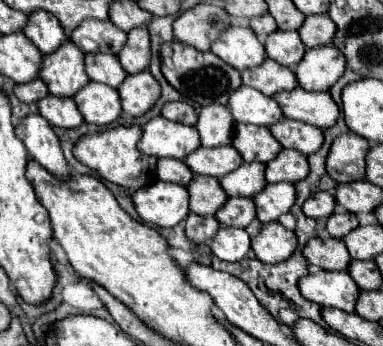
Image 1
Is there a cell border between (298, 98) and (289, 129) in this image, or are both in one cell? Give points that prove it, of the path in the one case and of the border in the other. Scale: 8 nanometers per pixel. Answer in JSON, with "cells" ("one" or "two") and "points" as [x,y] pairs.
{"cells":"two","points":[[283,117],[288,117],[292,120],[306,122],[306,124],[312,124],[312,126],[316,126],[316,128],[320,128],[320,130],[323,131]]}

